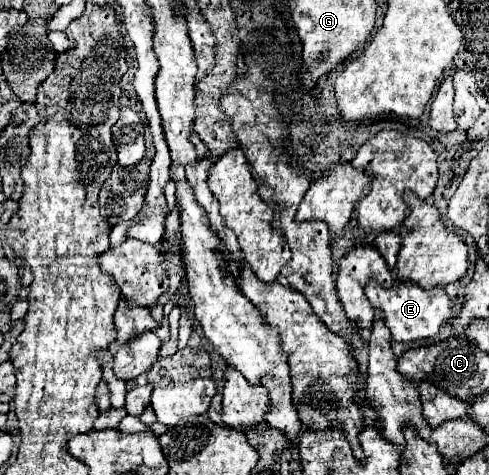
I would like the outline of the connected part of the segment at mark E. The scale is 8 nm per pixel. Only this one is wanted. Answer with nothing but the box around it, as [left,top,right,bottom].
[365,283,451,343]

